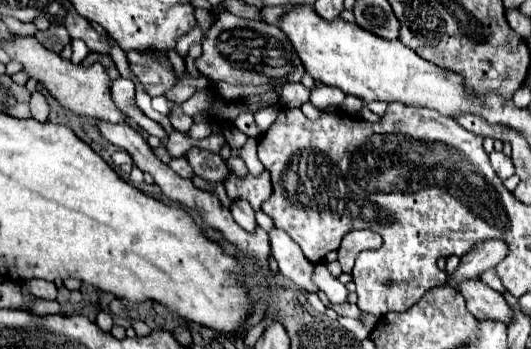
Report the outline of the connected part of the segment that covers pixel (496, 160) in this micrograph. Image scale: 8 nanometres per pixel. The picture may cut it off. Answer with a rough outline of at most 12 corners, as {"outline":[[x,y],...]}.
{"outline":[[492,152],[494,172],[502,180],[514,174],[512,158]]}

